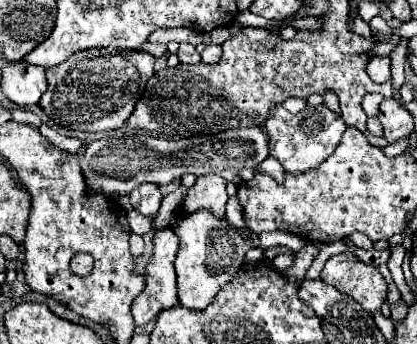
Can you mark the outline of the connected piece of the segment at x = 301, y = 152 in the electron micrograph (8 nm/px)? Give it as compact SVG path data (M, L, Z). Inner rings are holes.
M324 103L318 107L306 105L300 113L290 113L282 105L274 105L268 113L268 119L264 123L266 133L270 137L270 155L276 157L286 171L290 173L302 173L310 167L318 167L322 159L334 153L336 143L340 141L344 133L344 119L340 113L334 113Z

